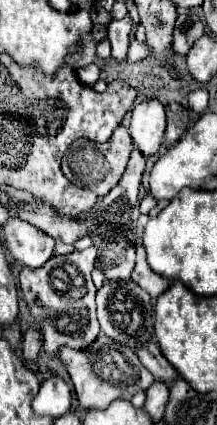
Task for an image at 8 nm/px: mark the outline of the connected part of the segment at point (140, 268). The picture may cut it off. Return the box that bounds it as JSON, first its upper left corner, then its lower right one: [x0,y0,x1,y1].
[132,246,170,298]

